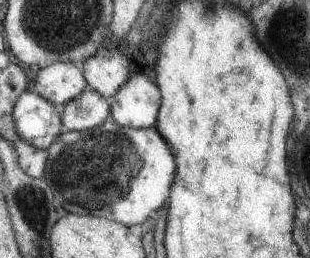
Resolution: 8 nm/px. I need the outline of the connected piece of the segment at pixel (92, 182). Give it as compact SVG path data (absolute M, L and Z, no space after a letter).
M110 118L101 126L88 131L66 130L62 132L48 150L50 159L46 168L46 181L53 187L56 197L63 205L65 211L70 214L98 216L122 222L123 224L126 223L126 225L132 227L132 225L138 225L138 223L142 224L142 221L148 223L150 219L154 217L152 213L158 211L158 209L170 199L170 189L172 189L174 177L176 177L176 169L178 169L178 165L176 165L176 157L174 157L170 145L168 145L167 139L160 133L157 126L142 129L124 127L122 124L116 123L116 120Z

